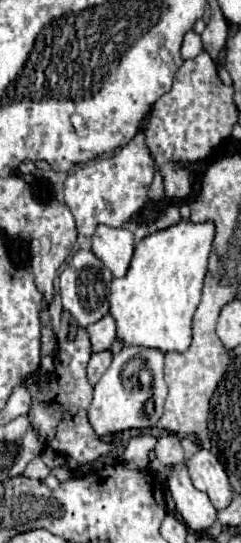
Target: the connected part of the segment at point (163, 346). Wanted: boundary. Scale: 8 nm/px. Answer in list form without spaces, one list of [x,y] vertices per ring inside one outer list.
[[[179,222],[167,230],[143,238],[125,278],[113,280],[109,312],[117,324],[117,340],[123,346],[145,346],[163,354],[185,352],[191,346],[191,318],[201,300],[207,258],[213,242],[213,224]]]

